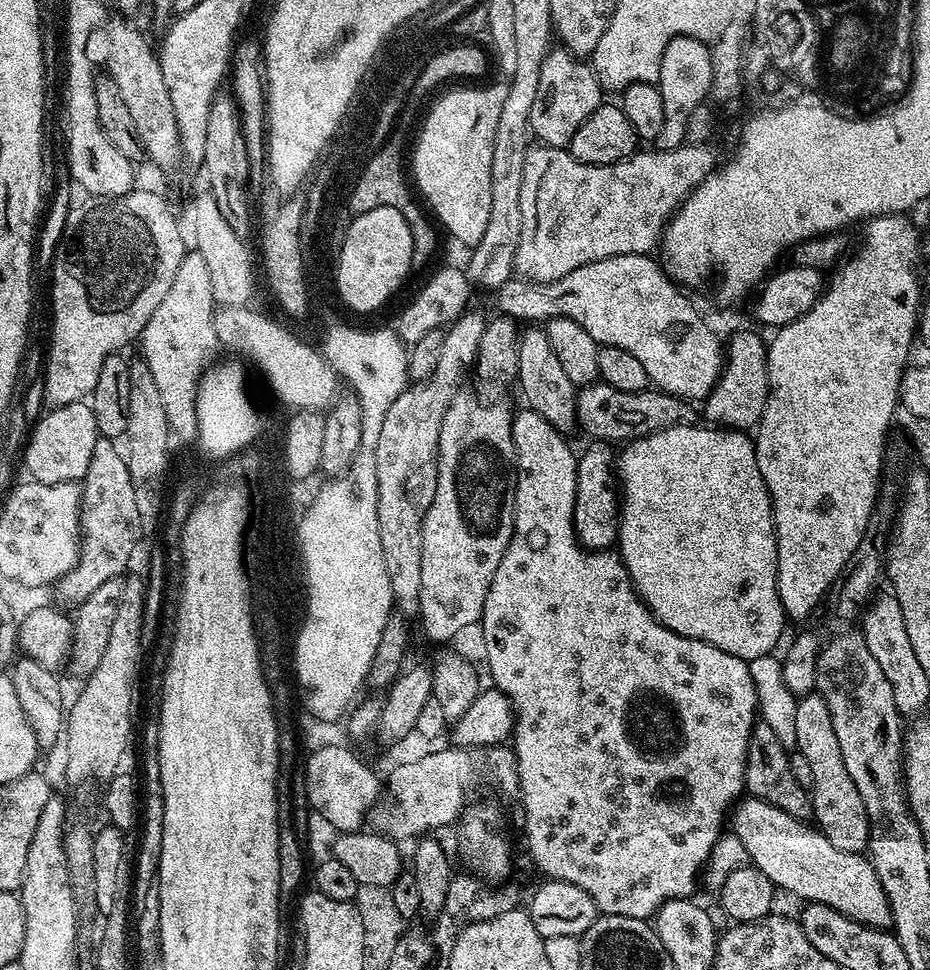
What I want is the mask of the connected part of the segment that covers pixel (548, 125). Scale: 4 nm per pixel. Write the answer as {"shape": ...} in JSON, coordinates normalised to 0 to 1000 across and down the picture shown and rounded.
{"shape":[[[605,47],[595,48],[583,64],[583,77],[578,80],[578,97],[574,100],[574,109],[570,109],[571,139],[582,148],[597,153],[610,153],[617,134],[643,113],[647,105],[647,92],[635,65],[618,58]]]}

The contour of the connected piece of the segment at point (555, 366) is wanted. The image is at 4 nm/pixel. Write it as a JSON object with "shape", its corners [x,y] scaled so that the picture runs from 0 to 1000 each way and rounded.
{"shape":[[[568,336],[558,343],[559,360],[557,361],[557,397],[559,404],[563,407],[563,416],[573,421],[591,439],[599,441],[601,445],[614,446],[614,441],[620,440],[619,436],[619,405],[620,397],[609,390],[604,377],[596,366],[596,357],[591,357],[591,348],[588,341],[581,336]]]}

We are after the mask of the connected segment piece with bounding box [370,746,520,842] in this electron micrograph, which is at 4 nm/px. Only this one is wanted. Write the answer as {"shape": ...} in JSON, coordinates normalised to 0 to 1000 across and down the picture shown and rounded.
{"shape":[[[481,769],[444,784],[434,784],[415,800],[415,820],[403,829],[398,838],[398,849],[403,857],[420,866],[435,868],[442,862],[460,860],[463,854],[477,854],[494,846],[516,800],[533,808],[538,816],[554,818],[559,811],[555,777],[546,769],[513,769],[497,771]]]}

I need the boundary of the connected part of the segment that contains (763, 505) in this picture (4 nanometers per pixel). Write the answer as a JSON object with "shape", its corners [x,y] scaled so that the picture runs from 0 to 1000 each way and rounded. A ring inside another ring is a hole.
{"shape":[[[752,436],[730,437],[685,454],[674,455],[670,459],[671,467],[668,470],[666,467],[665,470],[665,503],[669,508],[665,572],[677,592],[684,610],[710,642],[738,658],[746,658],[763,666],[772,666],[772,670],[781,670],[781,674],[789,674],[789,678],[812,682],[819,679],[825,672],[833,670],[834,663],[843,652],[843,643],[845,644],[843,626],[834,603],[837,567],[834,566],[834,544],[830,541],[830,514],[824,497],[819,493],[819,485],[815,485],[810,451],[803,444],[788,443],[777,439],[753,440]]]}

